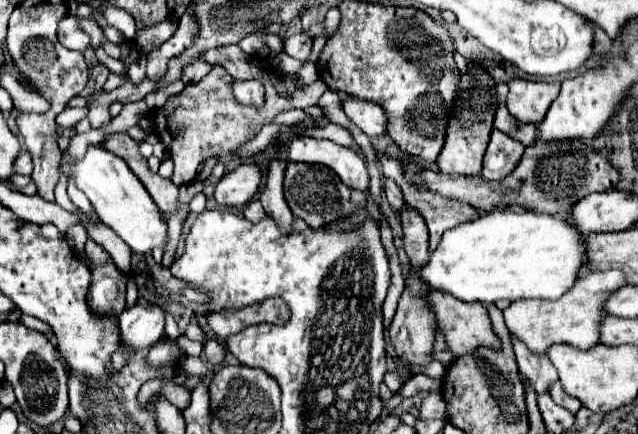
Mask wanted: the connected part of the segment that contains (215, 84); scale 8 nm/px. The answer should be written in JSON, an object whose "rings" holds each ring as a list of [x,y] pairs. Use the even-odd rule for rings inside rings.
{"rings":[[[227,45],[227,47],[217,47],[207,51],[201,59],[209,61],[211,65],[215,65],[211,69],[211,73],[205,76],[203,81],[196,84],[185,86],[185,91],[179,93],[177,97],[171,97],[167,101],[167,105],[163,109],[157,111],[157,133],[161,137],[161,141],[167,145],[171,159],[175,161],[175,169],[171,175],[173,185],[181,187],[192,183],[198,174],[198,167],[203,161],[219,155],[221,163],[229,163],[229,161],[239,161],[239,157],[233,155],[233,151],[247,143],[253,135],[259,133],[259,129],[269,123],[277,113],[287,111],[287,109],[307,109],[311,105],[317,105],[319,97],[327,91],[327,85],[323,81],[317,81],[309,87],[295,87],[295,77],[287,75],[281,77],[291,93],[291,99],[279,97],[275,87],[269,81],[269,69],[261,69],[257,65],[253,65],[249,59],[249,55],[243,53],[237,45]],[[225,69],[229,71],[225,71]],[[233,79],[251,80],[261,79],[265,87],[266,93],[269,93],[269,99],[265,103],[265,107],[261,109],[253,109],[253,107],[243,107],[233,99]]]}

